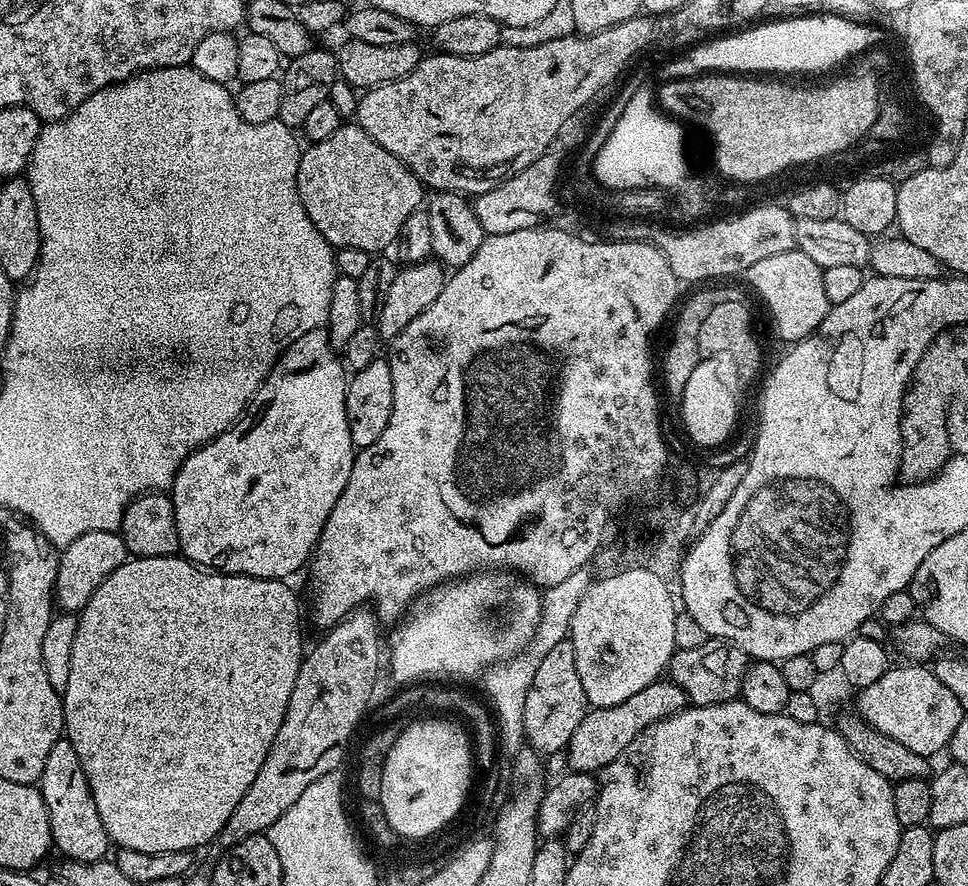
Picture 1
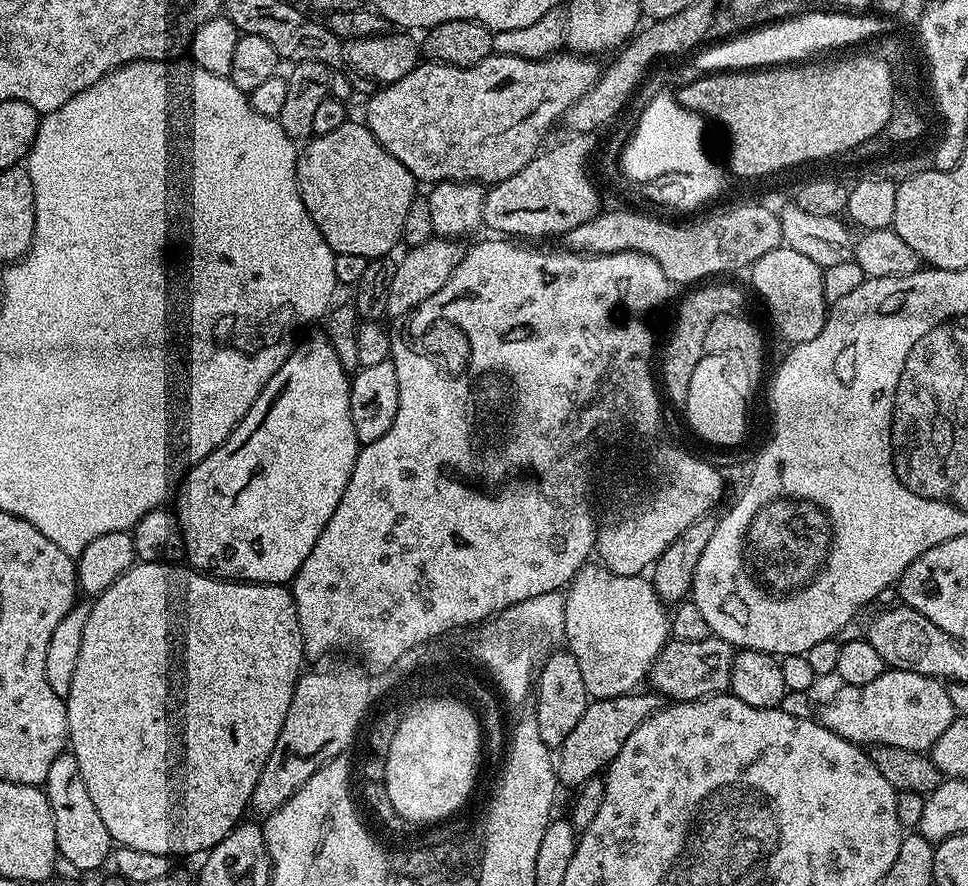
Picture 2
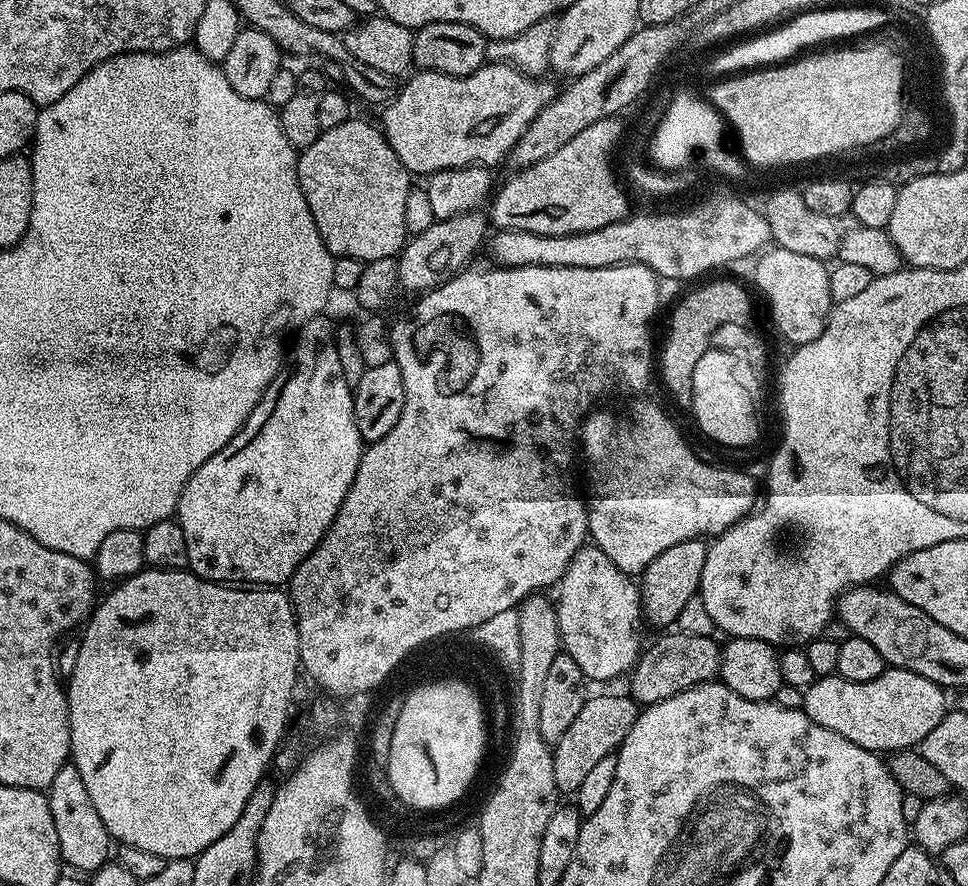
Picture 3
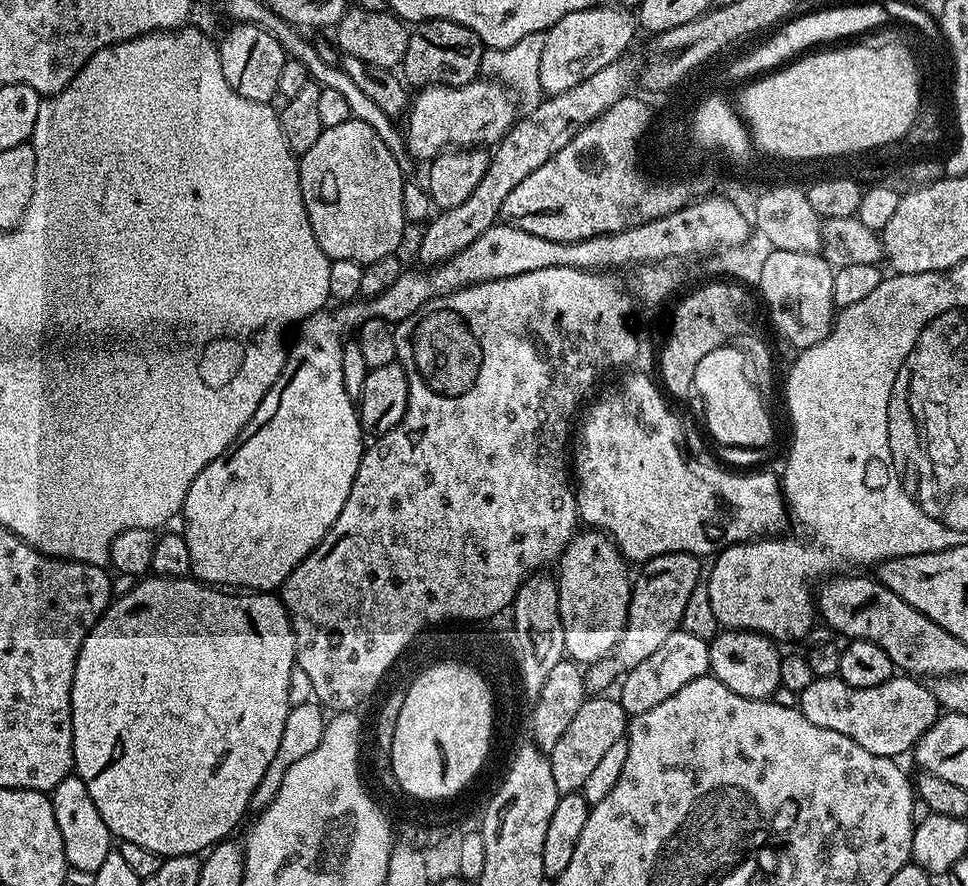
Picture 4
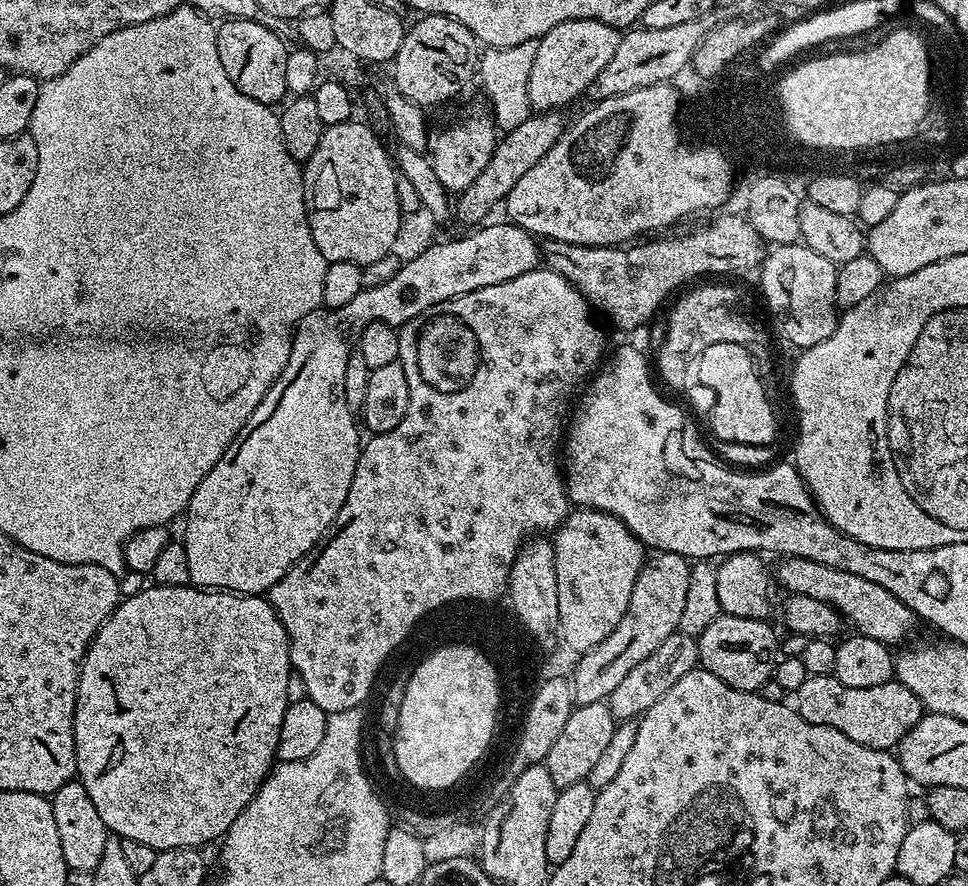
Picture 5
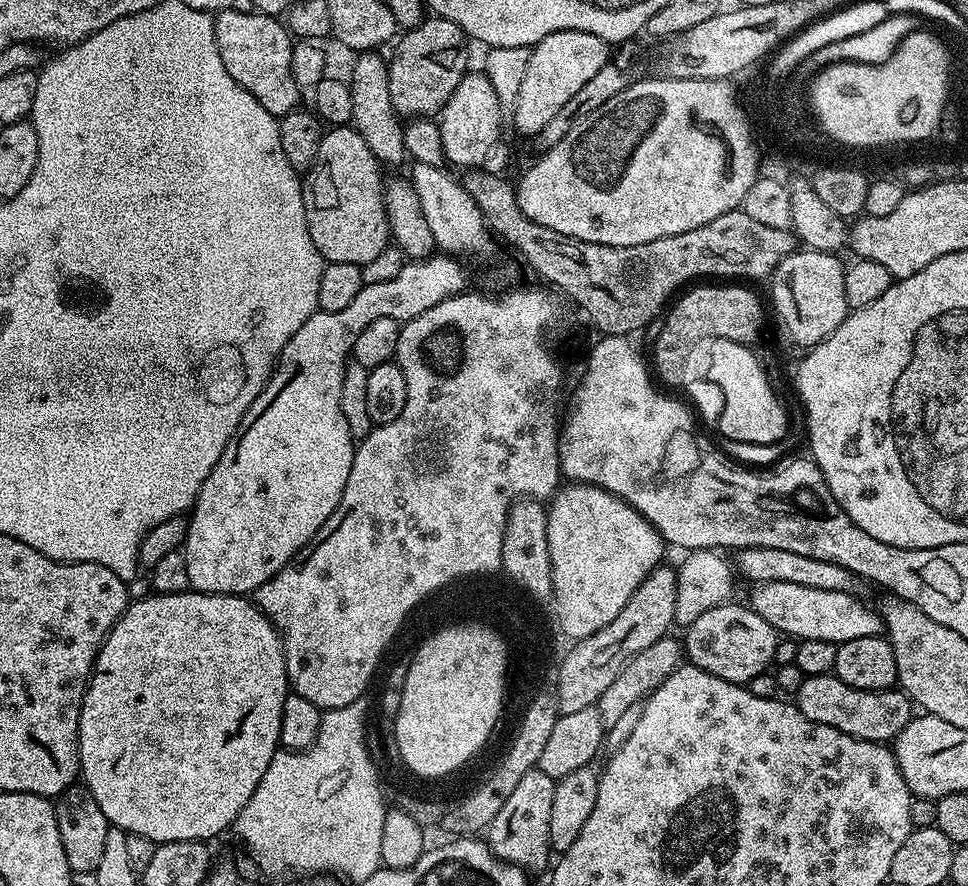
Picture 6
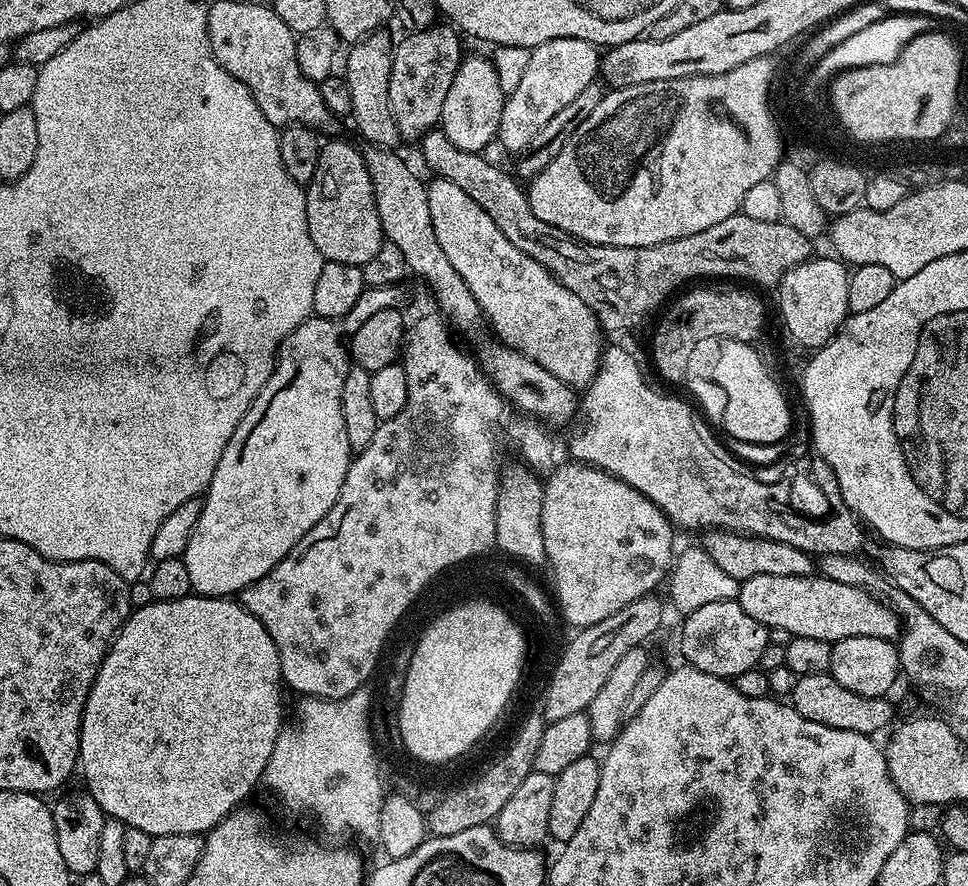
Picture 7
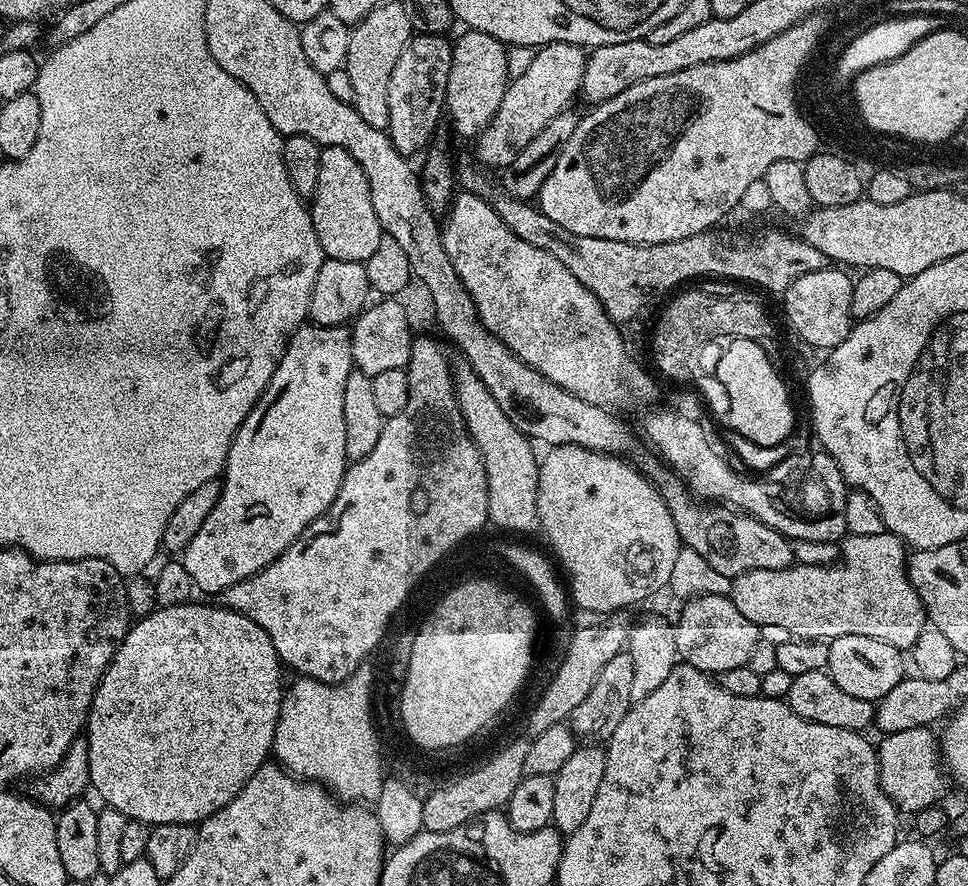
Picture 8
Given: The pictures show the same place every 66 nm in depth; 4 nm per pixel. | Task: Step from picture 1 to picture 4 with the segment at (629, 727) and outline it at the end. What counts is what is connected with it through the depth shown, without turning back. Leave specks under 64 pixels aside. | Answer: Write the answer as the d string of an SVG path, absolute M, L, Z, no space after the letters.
M596 694L585 699L570 726L566 726L566 734L562 734L562 738L554 742L551 752L547 753L550 771L554 774L554 786L558 786L560 793L580 792L583 789L586 777L597 768L608 747L625 739L629 723L630 717L619 699L612 697L611 700L608 694Z

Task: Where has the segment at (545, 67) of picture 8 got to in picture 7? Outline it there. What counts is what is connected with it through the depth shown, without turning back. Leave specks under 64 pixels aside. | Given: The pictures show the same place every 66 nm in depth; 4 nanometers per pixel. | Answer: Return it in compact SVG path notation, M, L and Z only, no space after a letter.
M554 38L533 48L522 83L513 92L507 93L504 101L498 144L501 144L506 151L512 152L511 154L523 152L526 146L530 146L534 134L538 134L538 130L542 130L542 126L546 126L546 122L550 122L550 118L558 114L558 110L565 109L574 98L578 97L578 94L582 93L582 90L586 89L586 86L593 84L600 71L601 57L601 49L582 38Z

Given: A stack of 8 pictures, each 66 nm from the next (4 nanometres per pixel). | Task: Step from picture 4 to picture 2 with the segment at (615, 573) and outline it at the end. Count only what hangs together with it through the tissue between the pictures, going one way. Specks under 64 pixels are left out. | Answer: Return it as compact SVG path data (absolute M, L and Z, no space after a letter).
M589 562L577 570L576 577L566 589L564 640L567 651L578 658L589 697L609 700L615 696L627 696L629 692L639 689L669 639L670 612L654 590L651 579L643 575L615 576L599 562Z

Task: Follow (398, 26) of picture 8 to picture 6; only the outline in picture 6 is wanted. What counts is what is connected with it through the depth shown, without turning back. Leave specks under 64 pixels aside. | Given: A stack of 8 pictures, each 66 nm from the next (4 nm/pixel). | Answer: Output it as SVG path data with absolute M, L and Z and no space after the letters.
M359 53L354 64L352 78L348 80L353 95L352 126L362 134L371 152L383 165L398 166L407 159L404 124L390 100L387 61L379 53Z

